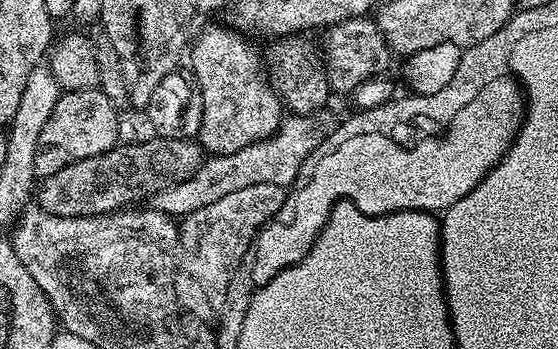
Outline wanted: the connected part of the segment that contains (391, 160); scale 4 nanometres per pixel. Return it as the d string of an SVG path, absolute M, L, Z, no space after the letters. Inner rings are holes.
M506 81L491 83L478 100L451 115L448 132L442 136L428 134L419 139L414 147L404 147L394 142L385 131L368 131L345 140L331 151L323 153L315 166L307 184L299 185L298 202L287 199L279 215L265 225L261 230L262 243L253 245L250 258L251 281L265 282L276 274L283 272L288 266L302 261L308 250L314 245L315 238L321 232L331 214L334 204L340 200L354 202L363 213L370 216L403 212L404 210L420 209L422 212L435 214L445 212L461 197L467 197L473 185L487 179L491 169L502 160L511 144L513 144L521 128L525 115L525 97L522 88Z

